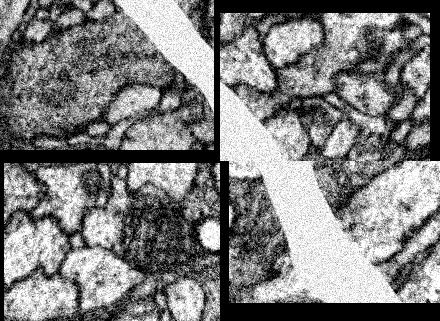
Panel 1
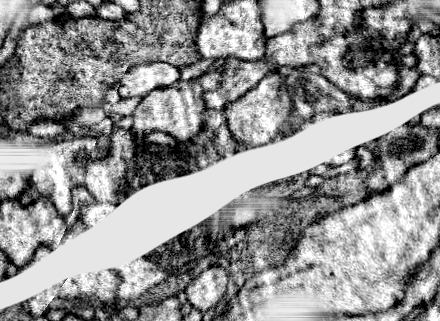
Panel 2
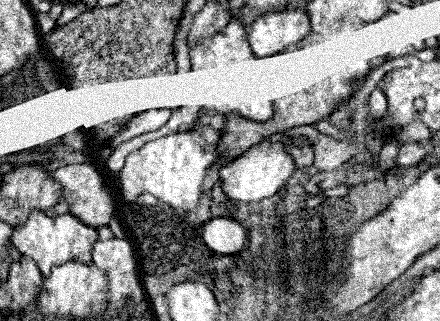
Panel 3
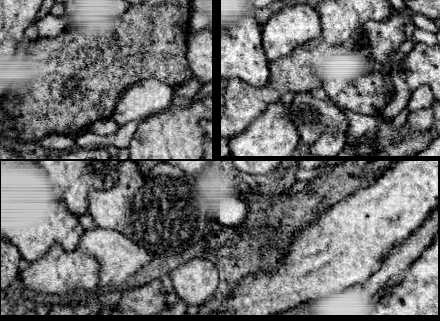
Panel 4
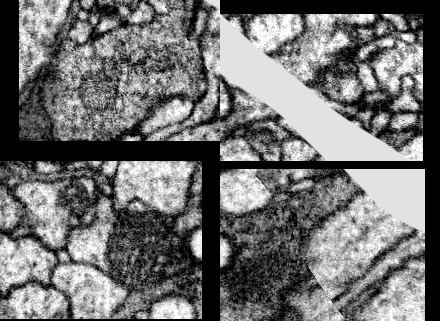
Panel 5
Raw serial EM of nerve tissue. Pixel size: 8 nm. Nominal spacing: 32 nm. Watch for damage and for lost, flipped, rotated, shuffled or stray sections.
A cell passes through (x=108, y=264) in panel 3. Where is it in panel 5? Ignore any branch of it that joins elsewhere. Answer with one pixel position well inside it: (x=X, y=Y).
(x=94, y=296)

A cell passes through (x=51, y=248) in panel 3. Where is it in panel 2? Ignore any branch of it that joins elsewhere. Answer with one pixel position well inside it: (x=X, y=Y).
(x=19, y=232)

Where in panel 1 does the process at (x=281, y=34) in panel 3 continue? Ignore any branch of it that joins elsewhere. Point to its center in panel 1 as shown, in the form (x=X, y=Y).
(x=289, y=40)

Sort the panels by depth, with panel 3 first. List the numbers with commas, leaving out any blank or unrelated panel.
3, 5, 1, 4, 2

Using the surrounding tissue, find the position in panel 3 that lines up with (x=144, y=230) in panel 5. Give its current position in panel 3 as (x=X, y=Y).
(x=156, y=220)

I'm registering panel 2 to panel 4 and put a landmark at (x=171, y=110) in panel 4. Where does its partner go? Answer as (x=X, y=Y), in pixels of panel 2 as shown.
(x=178, y=87)

